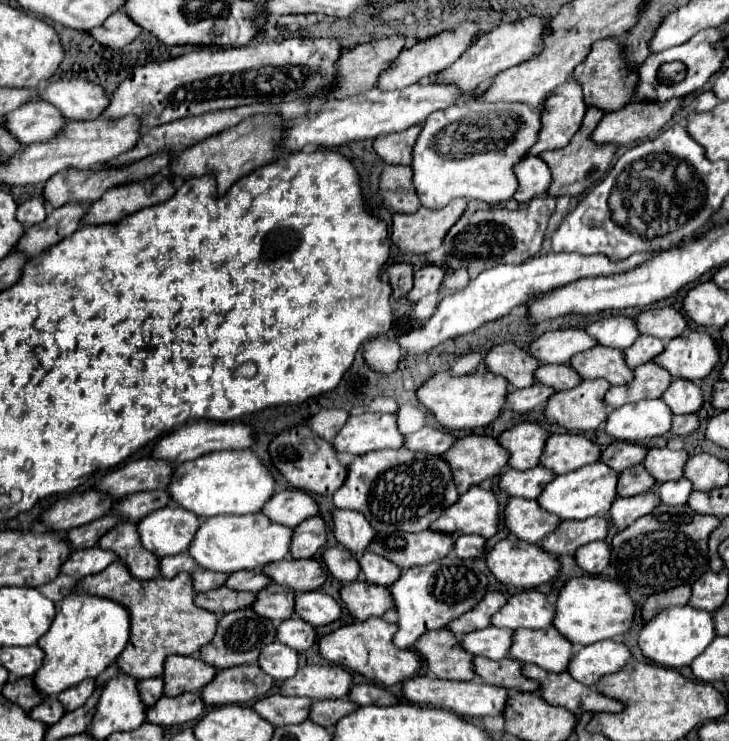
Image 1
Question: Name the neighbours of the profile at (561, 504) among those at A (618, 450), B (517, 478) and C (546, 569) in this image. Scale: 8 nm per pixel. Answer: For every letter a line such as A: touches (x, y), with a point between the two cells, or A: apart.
A: touches (608, 466)
B: touches (543, 485)
C: apart

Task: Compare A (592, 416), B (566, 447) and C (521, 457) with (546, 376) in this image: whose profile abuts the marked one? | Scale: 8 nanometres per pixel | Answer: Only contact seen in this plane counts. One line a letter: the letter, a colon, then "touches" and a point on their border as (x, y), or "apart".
A: touches (568, 388)
B: apart
C: apart

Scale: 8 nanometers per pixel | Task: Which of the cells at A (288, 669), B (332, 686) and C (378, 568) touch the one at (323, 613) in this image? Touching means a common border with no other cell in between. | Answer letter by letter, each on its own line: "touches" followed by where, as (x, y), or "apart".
A: apart
B: apart
C: apart

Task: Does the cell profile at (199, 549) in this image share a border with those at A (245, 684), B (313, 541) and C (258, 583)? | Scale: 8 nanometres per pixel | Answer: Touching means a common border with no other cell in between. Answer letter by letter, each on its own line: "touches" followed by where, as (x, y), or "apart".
A: apart
B: touches (289, 542)
C: touches (244, 570)

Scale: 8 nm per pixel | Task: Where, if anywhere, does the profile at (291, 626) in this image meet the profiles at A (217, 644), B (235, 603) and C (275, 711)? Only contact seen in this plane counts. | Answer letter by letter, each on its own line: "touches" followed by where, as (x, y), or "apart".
A: touches (275, 631)
B: apart
C: apart

